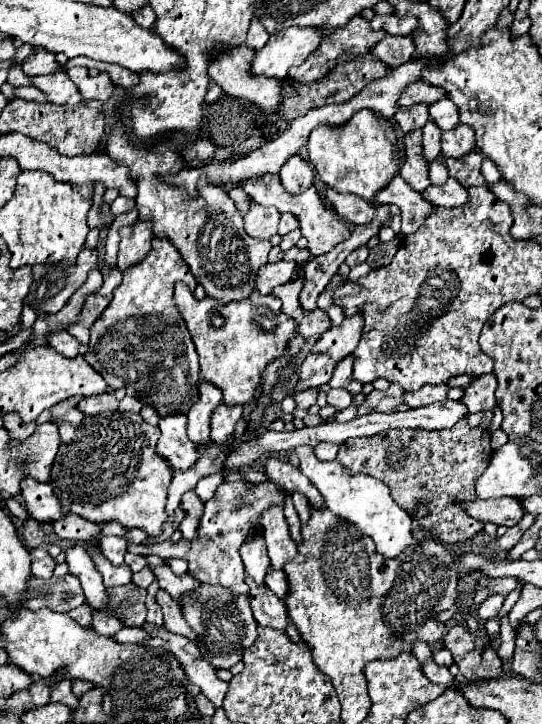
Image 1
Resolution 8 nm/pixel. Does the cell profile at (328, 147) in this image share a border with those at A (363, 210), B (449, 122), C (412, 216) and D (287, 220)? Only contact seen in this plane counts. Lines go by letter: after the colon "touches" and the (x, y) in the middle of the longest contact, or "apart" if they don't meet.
A: touches (351, 193)
B: apart
C: touches (384, 187)
D: apart

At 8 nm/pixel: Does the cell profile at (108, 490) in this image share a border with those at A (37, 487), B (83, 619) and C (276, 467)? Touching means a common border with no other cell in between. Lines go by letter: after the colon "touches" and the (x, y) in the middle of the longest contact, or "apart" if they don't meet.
A: touches (56, 496)
B: apart
C: apart

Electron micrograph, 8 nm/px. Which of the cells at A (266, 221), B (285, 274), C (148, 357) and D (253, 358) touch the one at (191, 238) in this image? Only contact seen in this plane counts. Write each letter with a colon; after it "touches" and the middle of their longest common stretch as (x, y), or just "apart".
A: touches (248, 234)
B: touches (256, 275)
C: touches (180, 254)
D: touches (231, 300)

